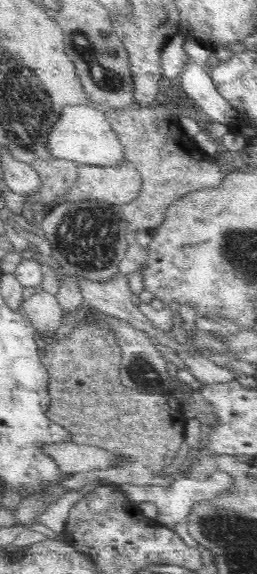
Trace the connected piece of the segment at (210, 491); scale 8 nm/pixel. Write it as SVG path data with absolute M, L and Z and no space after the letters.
M214 470L212 476L206 478L206 480L194 480L185 475L184 478L171 482L167 487L156 485L139 487L131 484L119 485L118 487L123 492L123 495L132 502L136 502L137 504L141 502L152 502L152 504L158 508L159 514L157 521L162 526L174 530L176 524L186 521L194 504L214 498L219 494L224 494L231 489L232 483L232 477L229 476L229 474L226 474L221 470Z

